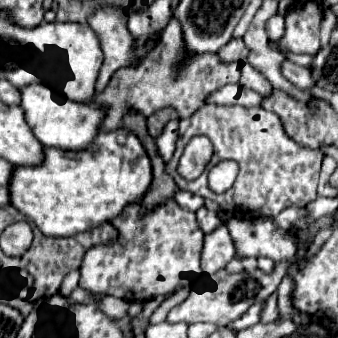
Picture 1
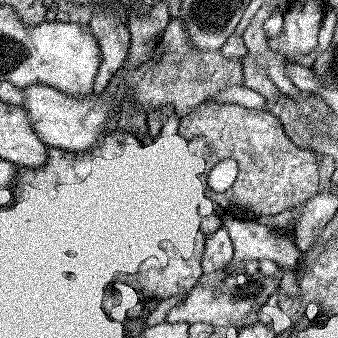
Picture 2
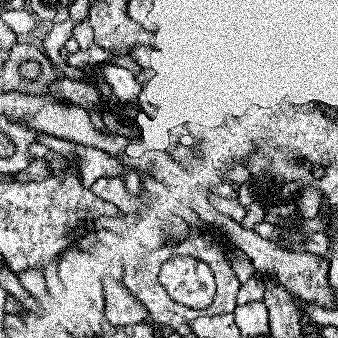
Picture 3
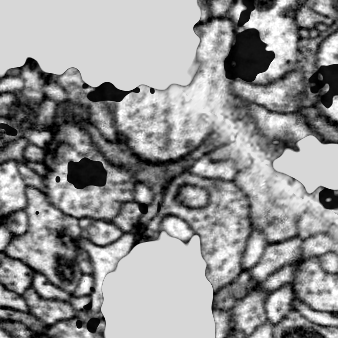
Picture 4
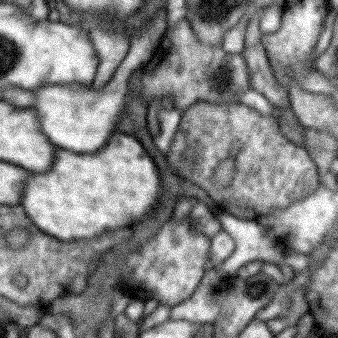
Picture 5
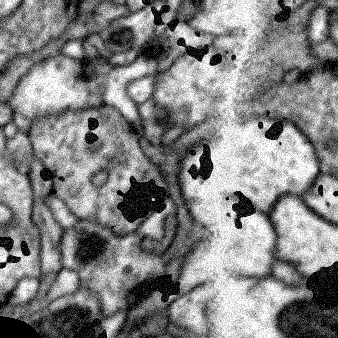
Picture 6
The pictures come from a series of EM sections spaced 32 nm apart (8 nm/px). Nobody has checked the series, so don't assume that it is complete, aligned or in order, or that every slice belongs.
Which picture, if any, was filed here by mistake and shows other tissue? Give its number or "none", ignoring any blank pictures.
3

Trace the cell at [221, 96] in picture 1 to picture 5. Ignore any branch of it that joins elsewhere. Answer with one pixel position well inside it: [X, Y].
[253, 99]

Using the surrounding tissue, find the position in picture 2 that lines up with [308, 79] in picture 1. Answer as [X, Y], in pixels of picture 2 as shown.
[308, 79]

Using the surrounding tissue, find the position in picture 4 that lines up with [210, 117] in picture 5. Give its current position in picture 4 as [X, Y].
[232, 211]

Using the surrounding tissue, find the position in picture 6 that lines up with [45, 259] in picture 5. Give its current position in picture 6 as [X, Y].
[316, 113]

